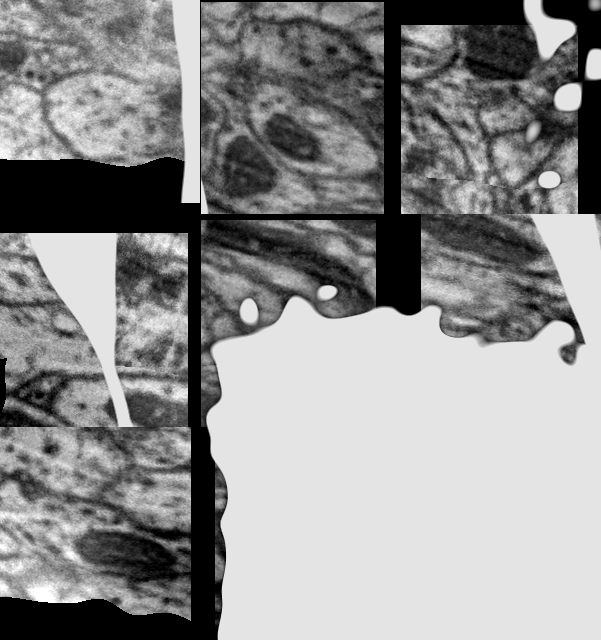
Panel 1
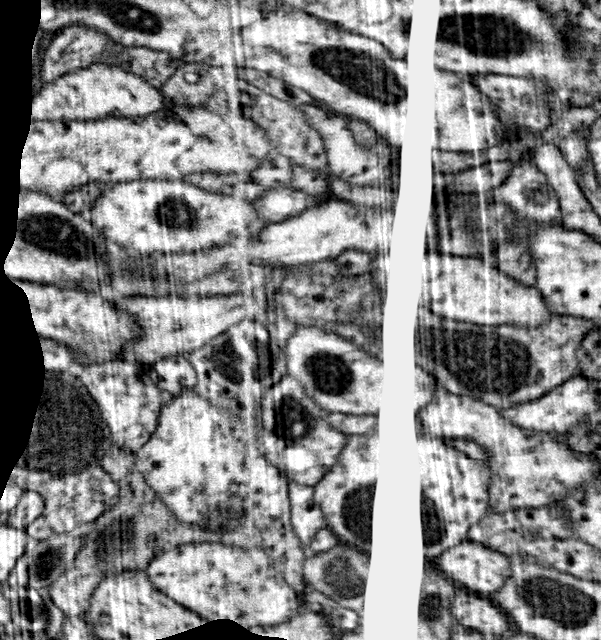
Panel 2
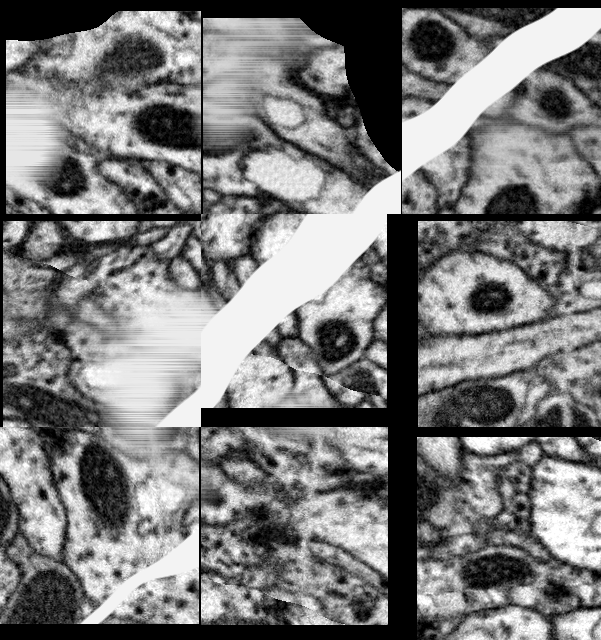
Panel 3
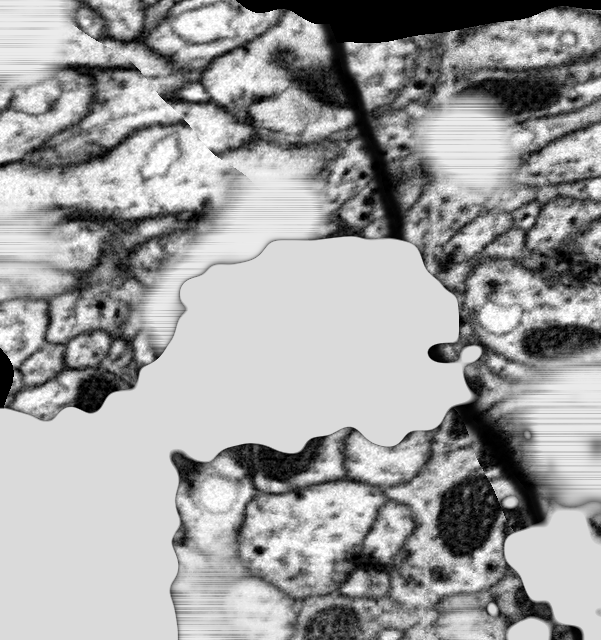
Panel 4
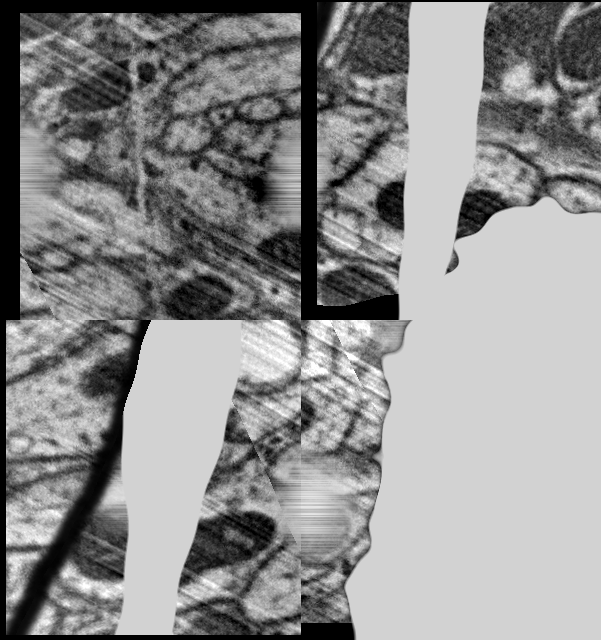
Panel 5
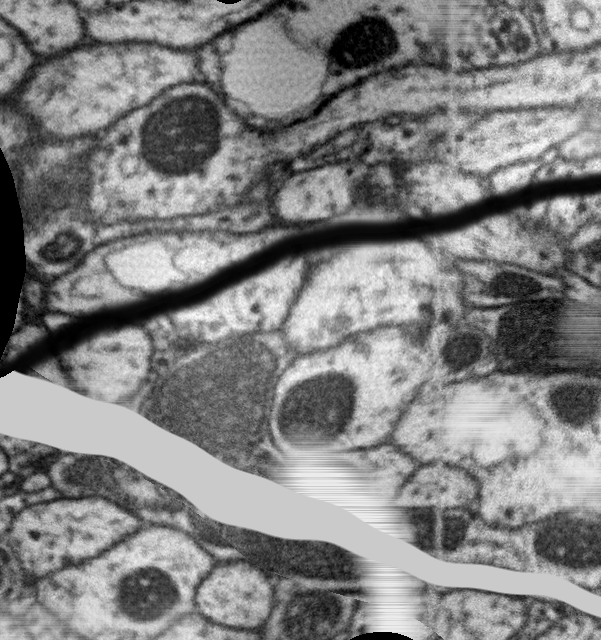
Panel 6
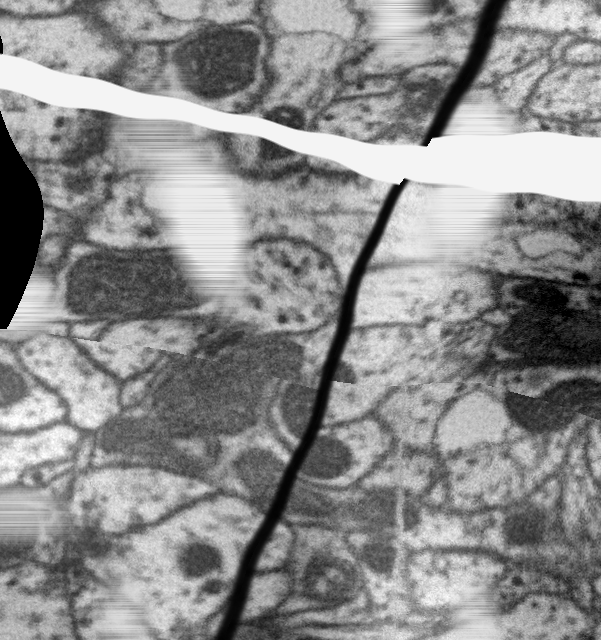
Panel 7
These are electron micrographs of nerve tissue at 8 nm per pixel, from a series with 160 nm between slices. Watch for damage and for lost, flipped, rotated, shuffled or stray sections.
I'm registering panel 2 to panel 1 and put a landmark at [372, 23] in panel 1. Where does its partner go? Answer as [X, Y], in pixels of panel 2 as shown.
[453, 256]

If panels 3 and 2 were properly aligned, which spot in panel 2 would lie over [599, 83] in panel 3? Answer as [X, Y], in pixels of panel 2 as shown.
[484, 379]

